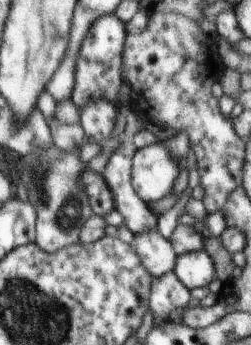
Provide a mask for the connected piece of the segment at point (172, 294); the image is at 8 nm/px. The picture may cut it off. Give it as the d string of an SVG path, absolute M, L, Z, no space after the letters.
M174 272L153 277L150 284L150 310L158 324L170 320L170 313L177 308L184 308L190 302L190 290L178 280Z

